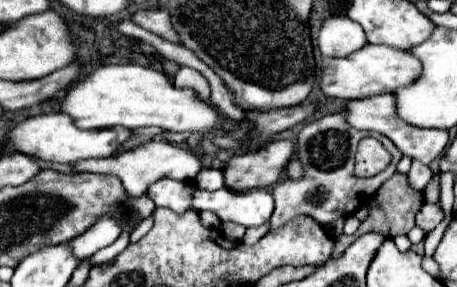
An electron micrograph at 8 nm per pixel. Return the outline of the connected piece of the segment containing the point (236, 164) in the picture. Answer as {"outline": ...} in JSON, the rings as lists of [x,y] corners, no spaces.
{"outline":[[[277,140],[277,142],[271,142],[269,146],[261,148],[259,152],[247,152],[247,154],[227,160],[227,168],[225,168],[227,190],[245,192],[245,190],[253,190],[253,188],[273,186],[279,180],[279,174],[285,170],[287,162],[291,160],[293,150],[295,150],[295,144],[291,140]]]}

